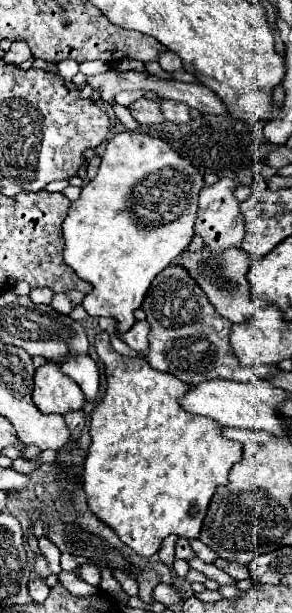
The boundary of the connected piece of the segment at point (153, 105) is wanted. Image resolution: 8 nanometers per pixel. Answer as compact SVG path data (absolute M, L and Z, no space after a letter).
M139 98L137 102L133 102L129 106L131 116L139 122L139 124L157 124L157 122L165 122L161 110L159 110L159 102L147 100L147 98Z

